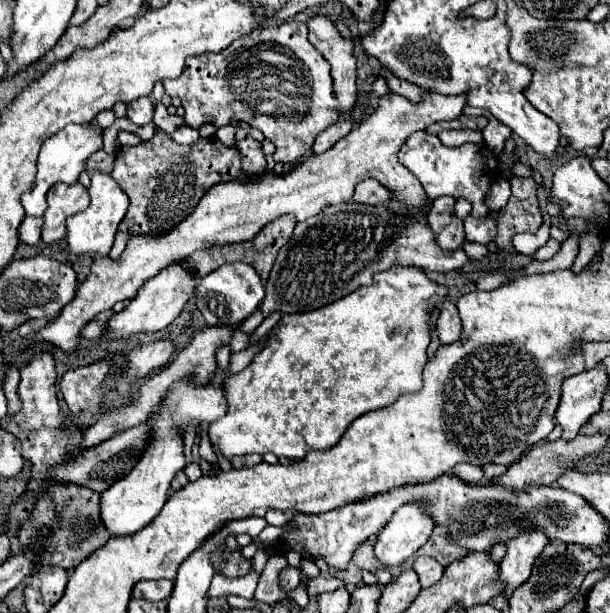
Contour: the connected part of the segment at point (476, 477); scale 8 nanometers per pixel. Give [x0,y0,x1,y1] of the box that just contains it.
[454,463,484,485]

